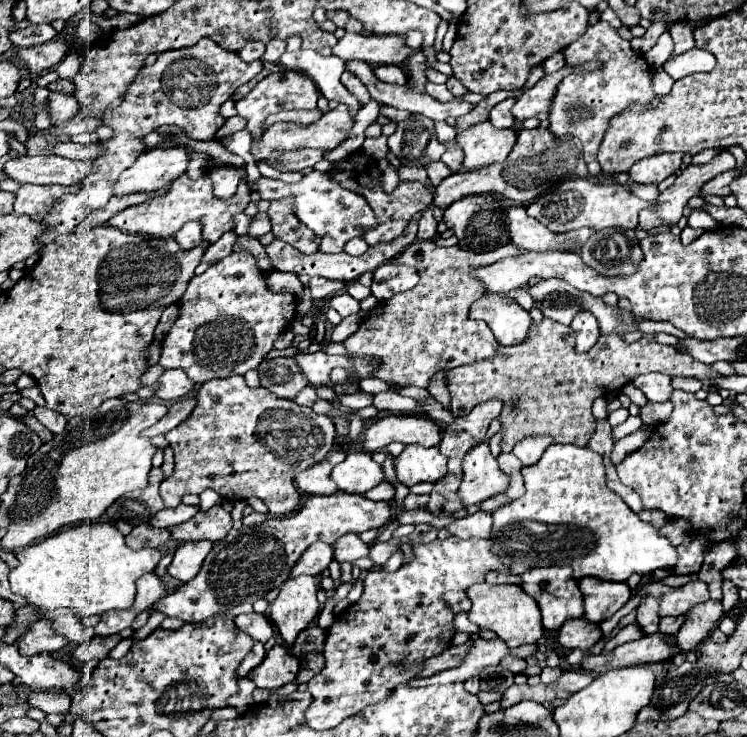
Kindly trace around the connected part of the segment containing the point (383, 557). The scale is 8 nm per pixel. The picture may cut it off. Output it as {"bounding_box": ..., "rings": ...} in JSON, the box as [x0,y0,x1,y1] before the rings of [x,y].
{"bounding_box":[369,540,391,564],"rings":[[[391,540],[389,542],[375,542],[371,544],[369,548],[369,558],[375,562],[375,564],[385,564],[391,556]]]}

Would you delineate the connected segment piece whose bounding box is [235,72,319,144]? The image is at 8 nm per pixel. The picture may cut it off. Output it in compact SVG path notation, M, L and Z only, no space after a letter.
M275 72L263 78L245 98L237 100L235 108L237 108L237 114L247 120L245 130L251 132L253 144L259 144L265 132L267 116L283 112L283 110L315 110L317 98L319 98L319 92L315 90L315 84L309 78L303 78L301 74L291 74L291 72Z

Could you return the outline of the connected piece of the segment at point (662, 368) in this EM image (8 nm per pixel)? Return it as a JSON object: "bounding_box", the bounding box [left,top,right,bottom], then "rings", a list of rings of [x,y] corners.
{"bounding_box":[447,318,719,452],"rings":[[[543,318],[539,324],[531,324],[527,342],[501,346],[497,356],[487,362],[473,362],[451,370],[447,374],[447,388],[451,392],[451,412],[455,416],[465,416],[475,404],[491,398],[501,398],[505,402],[501,412],[501,452],[511,452],[523,436],[551,436],[559,444],[587,446],[595,432],[595,418],[589,408],[593,400],[619,390],[637,376],[649,372],[695,376],[706,386],[710,386],[711,378],[719,376],[709,364],[675,352],[673,346],[653,342],[651,334],[643,334],[641,340],[633,344],[627,344],[615,334],[601,336],[589,352],[577,354],[571,326]]]}

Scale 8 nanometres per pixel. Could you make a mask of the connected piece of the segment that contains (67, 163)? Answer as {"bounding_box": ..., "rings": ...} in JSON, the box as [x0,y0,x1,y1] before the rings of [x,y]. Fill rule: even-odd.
{"bounding_box":[5,156,93,184],"rings":[[[21,156],[5,164],[5,174],[21,184],[79,184],[91,174],[93,160],[71,160],[63,156]]]}

